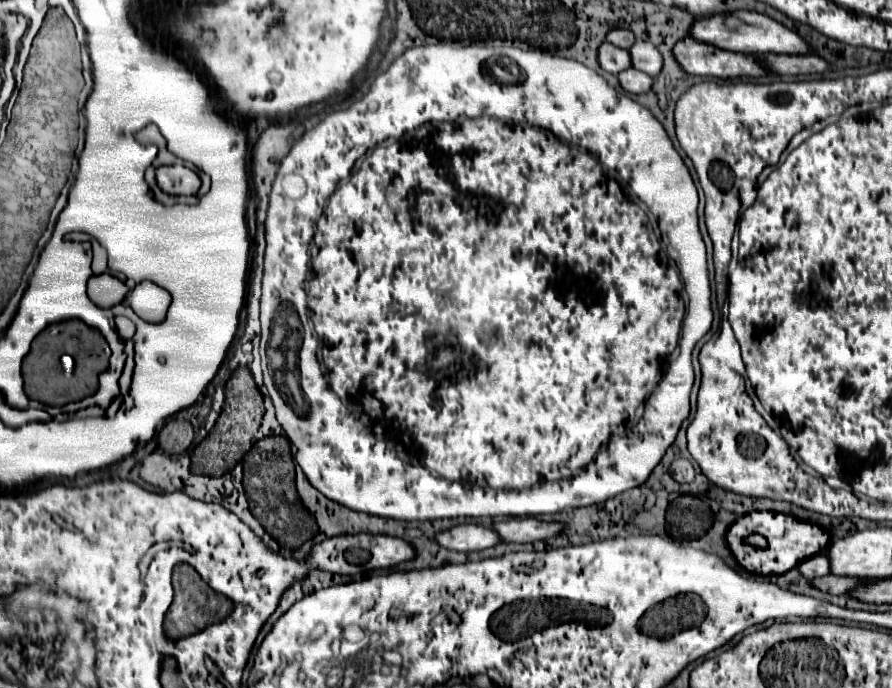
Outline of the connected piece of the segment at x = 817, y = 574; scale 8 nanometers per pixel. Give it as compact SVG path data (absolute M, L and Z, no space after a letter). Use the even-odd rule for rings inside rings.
M818 554L818 556L814 556L814 558L808 558L808 560L804 560L800 566L798 566L798 570L802 572L802 576L806 576L806 578L822 578L822 576L828 576L830 574L830 562L828 562L828 556L822 556L822 554Z

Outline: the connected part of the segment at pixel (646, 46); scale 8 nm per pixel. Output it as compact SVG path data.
M636 40L636 44L630 48L630 56L632 56L632 66L650 74L650 76L658 76L662 70L662 54L660 50L656 50L656 46L652 46L652 42L646 40Z

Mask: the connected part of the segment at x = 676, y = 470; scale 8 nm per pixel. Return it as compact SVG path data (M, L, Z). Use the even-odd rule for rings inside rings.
M676 460L672 464L672 476L674 476L676 482L688 484L688 482L694 480L694 468L692 468L692 464L688 460Z

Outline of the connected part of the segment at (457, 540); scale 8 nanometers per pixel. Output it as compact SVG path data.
M460 524L454 526L442 534L438 534L438 544L454 550L454 552L476 552L486 550L502 542L500 536L496 536L492 526L482 524Z

